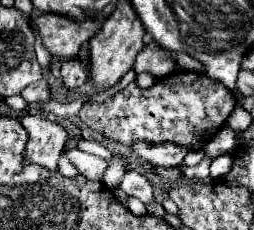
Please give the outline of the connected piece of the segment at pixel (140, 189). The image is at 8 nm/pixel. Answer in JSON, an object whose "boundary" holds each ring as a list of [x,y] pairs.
{"boundary":[[[126,172],[120,186],[118,186],[126,196],[134,196],[138,200],[142,200],[144,204],[154,204],[154,194],[152,194],[152,186],[146,180],[146,176],[138,174],[138,172]]]}

